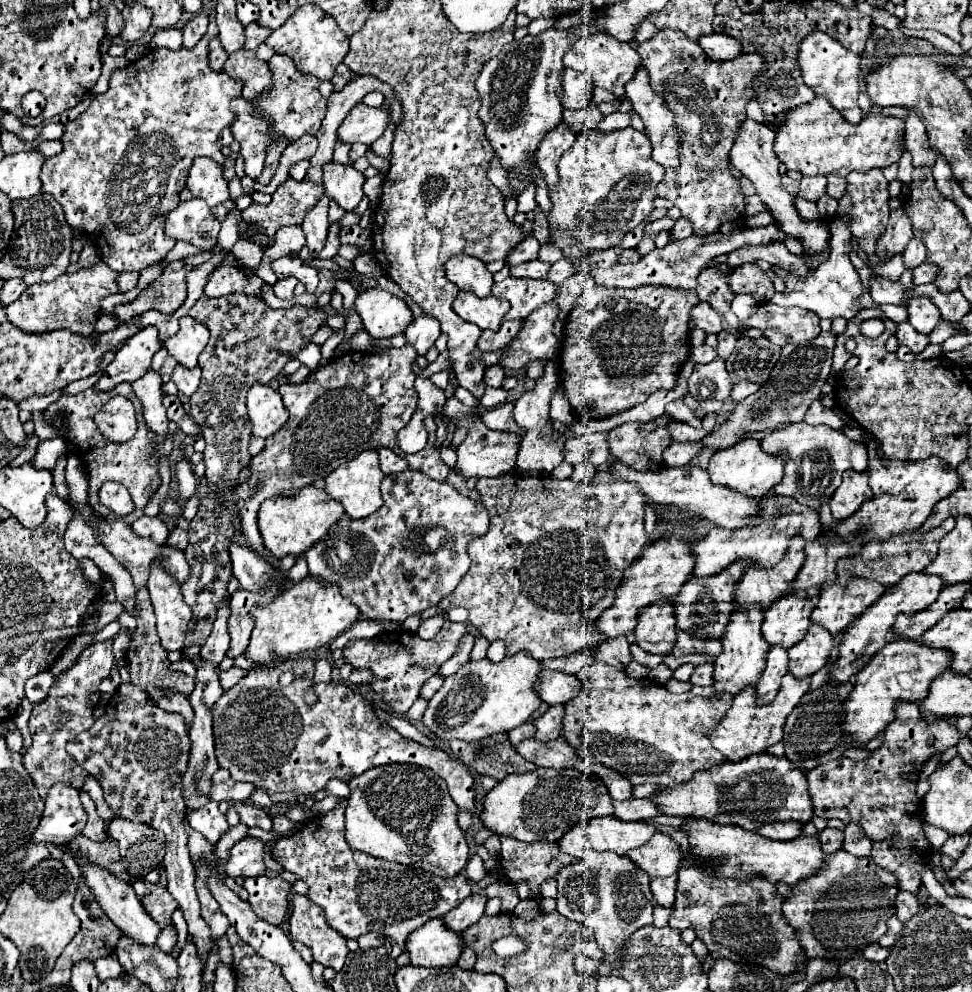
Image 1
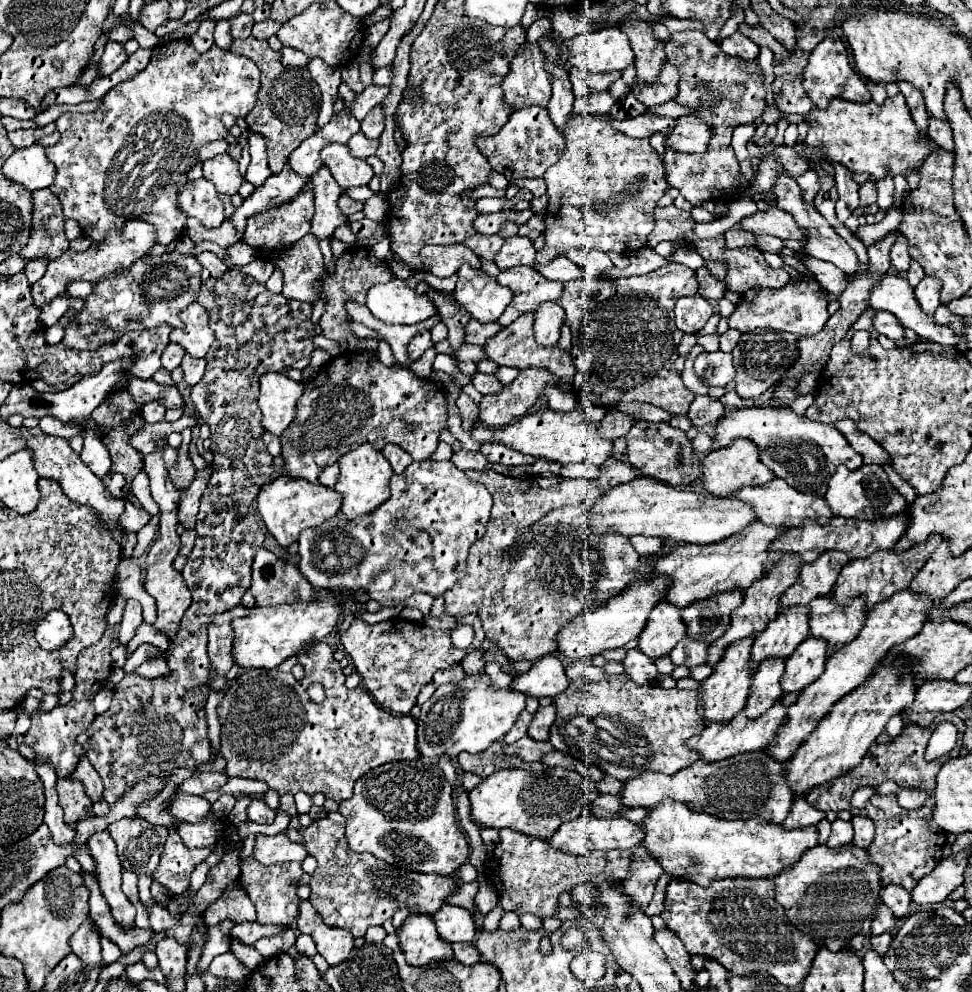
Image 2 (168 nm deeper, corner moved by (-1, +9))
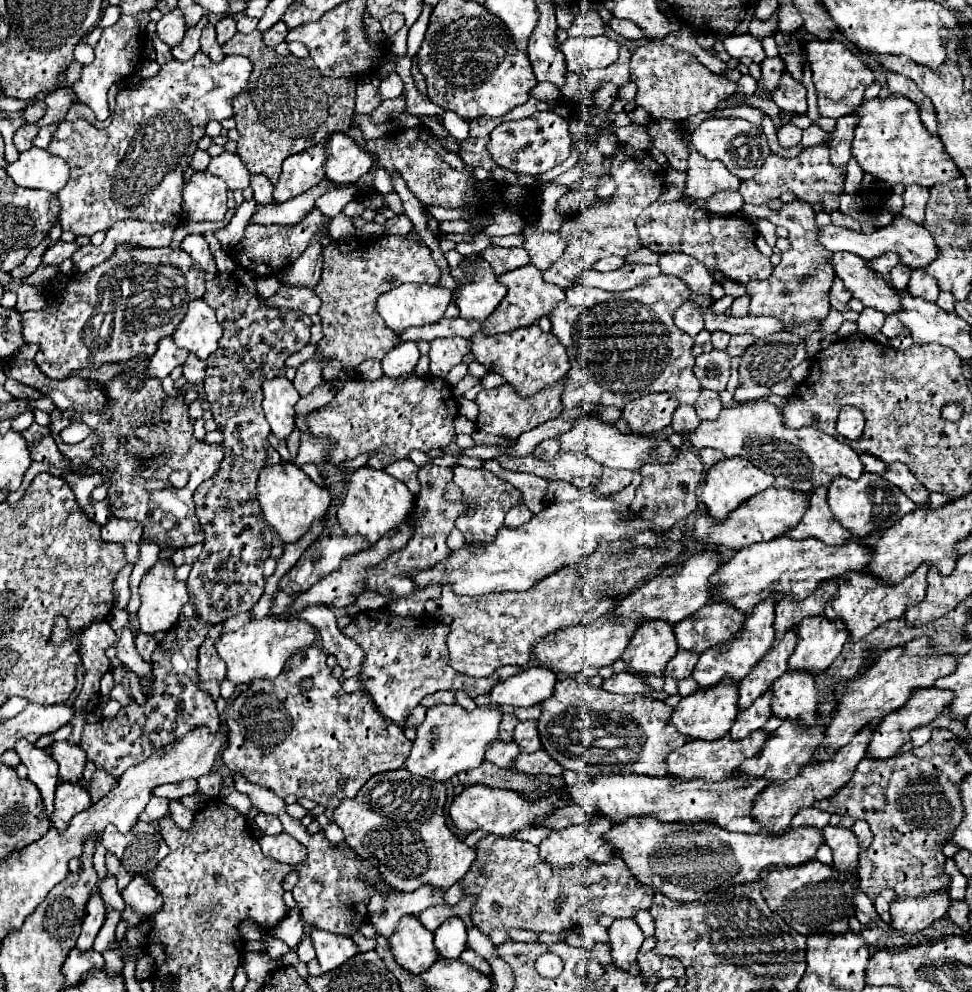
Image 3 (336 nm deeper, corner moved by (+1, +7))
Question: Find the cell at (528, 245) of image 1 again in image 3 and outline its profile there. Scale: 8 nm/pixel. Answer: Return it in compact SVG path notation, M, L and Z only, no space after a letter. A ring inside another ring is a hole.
M489 246L483 252L483 258L493 266L495 274L503 274L515 268L521 268L529 264L529 256L525 248L499 248L499 246Z

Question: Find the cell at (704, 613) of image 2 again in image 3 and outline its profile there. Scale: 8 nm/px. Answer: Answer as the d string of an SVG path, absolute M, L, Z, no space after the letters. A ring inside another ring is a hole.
M713 602L673 628L677 644L683 650L701 654L717 644L733 640L743 628L743 620L743 614L739 610L733 610L727 602Z

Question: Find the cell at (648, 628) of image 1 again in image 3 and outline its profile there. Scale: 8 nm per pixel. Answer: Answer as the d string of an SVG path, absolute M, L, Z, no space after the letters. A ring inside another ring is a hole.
M647 622L635 630L621 658L631 674L661 678L667 662L677 654L677 650L679 646L673 626L667 622Z

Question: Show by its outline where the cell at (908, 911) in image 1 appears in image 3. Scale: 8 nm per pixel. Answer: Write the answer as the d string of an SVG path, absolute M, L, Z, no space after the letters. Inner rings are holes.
M883 890L873 902L875 902L875 908L877 908L877 914L881 914L881 920L885 920L887 924L891 922L891 916L889 916L889 904L895 900L895 894L893 890Z

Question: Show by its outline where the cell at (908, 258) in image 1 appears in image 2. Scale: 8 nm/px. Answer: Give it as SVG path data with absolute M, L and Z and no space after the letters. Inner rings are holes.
M899 236L897 242L893 244L891 248L891 264L897 268L897 270L907 270L909 268L909 262L911 262L911 256L909 256L909 240L905 236Z

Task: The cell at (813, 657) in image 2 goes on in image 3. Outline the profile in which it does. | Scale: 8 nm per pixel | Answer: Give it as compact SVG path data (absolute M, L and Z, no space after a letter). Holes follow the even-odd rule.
M785 672L773 684L771 714L783 720L795 720L799 726L811 726L817 716L817 688L811 674Z

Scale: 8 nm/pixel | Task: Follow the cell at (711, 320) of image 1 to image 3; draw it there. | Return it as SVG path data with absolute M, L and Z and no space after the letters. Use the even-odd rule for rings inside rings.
M685 302L683 306L679 306L679 310L675 312L675 324L681 332L695 338L703 330L701 312L697 310L697 304L695 302Z

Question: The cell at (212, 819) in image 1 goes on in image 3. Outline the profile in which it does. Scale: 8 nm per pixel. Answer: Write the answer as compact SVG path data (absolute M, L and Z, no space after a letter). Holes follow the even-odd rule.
M153 796L147 804L147 808L139 814L139 820L143 822L157 822L161 820L165 814L169 814L169 800L167 798L157 798Z

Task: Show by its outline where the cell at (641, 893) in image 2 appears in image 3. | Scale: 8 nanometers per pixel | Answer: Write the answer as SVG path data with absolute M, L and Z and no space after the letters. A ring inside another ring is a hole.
M633 918L615 920L609 928L609 944L611 944L611 964L619 970L629 972L631 976L639 976L641 970L635 962L637 952L645 940L645 934L637 926Z

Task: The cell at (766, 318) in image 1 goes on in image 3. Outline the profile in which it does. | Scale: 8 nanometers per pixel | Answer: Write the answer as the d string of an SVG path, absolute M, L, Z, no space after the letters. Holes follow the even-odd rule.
M791 202L785 204L779 212L771 212L769 220L775 226L789 230L791 248L781 254L781 264L775 266L773 274L767 280L755 280L747 284L747 294L751 296L751 316L773 316L783 322L807 322L813 318L825 320L829 314L829 290L835 280L833 254L819 246L817 242L817 222L811 204Z

